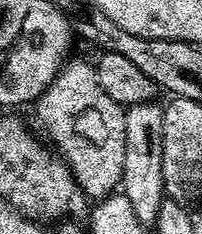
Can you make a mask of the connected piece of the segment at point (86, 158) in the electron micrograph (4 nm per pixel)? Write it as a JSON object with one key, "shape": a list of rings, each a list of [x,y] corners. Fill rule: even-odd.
{"shape":[[[71,58],[62,64],[58,75],[48,85],[40,98],[34,100],[32,110],[34,119],[42,126],[41,134],[48,140],[49,146],[65,158],[74,180],[80,185],[87,200],[97,201],[115,194],[119,190],[124,173],[124,117],[125,110],[121,103],[112,101],[108,93],[100,86],[98,69],[93,62],[85,63],[82,59]]]}

